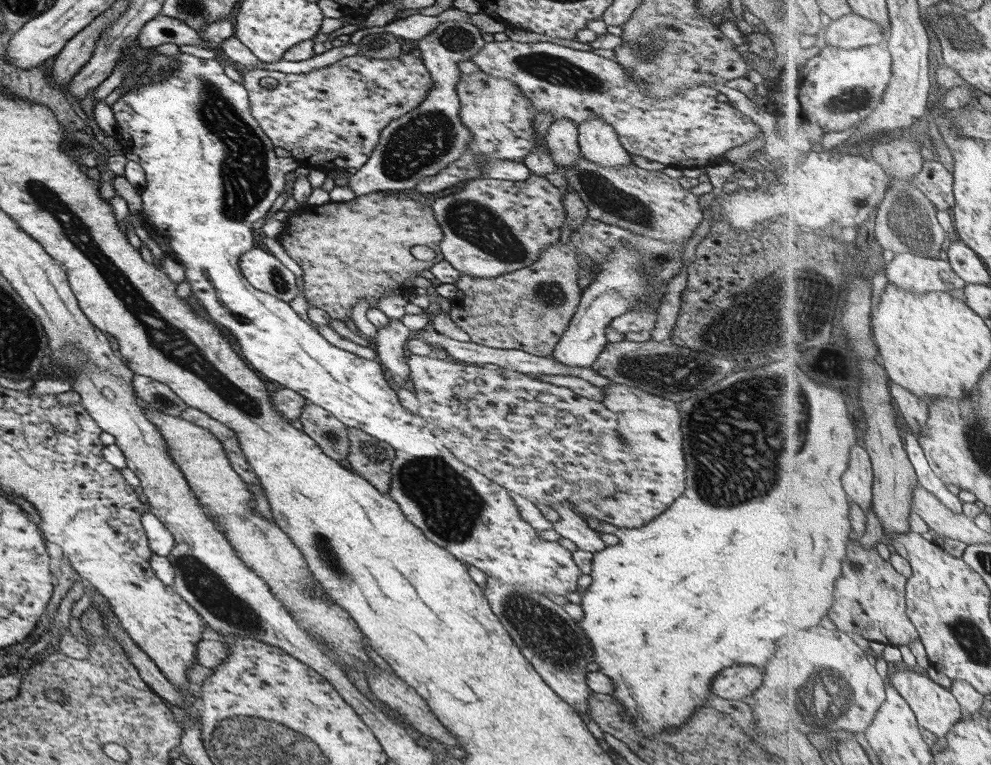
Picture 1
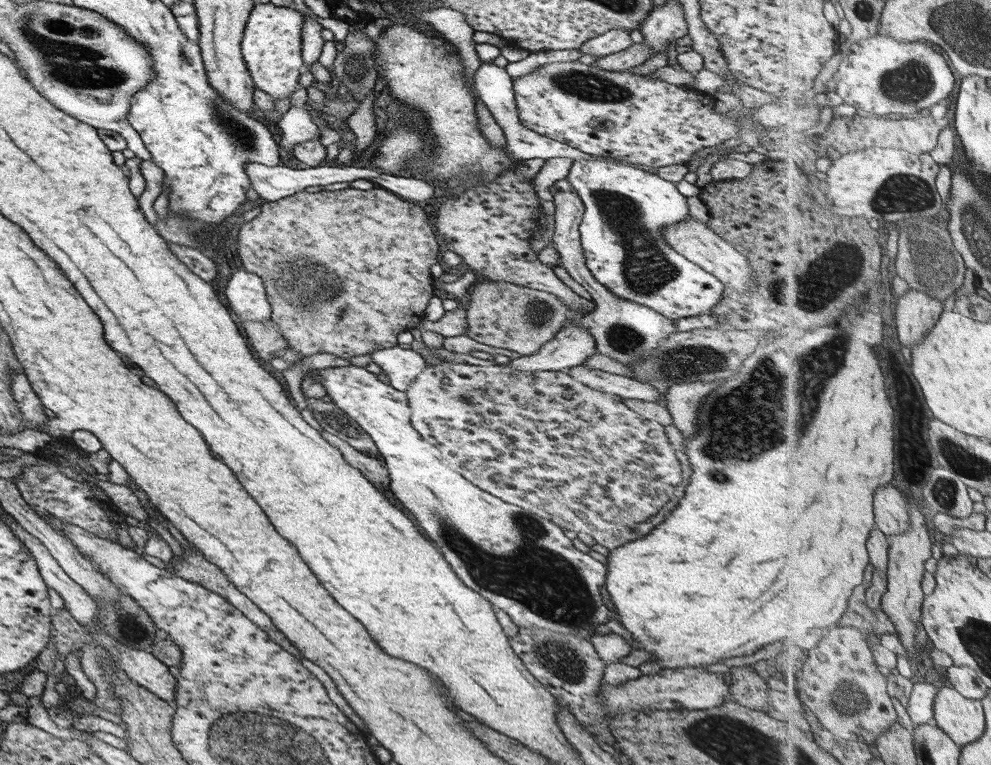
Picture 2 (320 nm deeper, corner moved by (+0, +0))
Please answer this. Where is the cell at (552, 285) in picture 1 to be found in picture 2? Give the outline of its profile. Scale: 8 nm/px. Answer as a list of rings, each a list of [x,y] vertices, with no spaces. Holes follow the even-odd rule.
[[[504,281],[475,284],[467,296],[469,302],[466,304],[464,334],[479,344],[504,349],[511,356],[525,357],[535,354],[554,337],[571,315],[556,296]]]

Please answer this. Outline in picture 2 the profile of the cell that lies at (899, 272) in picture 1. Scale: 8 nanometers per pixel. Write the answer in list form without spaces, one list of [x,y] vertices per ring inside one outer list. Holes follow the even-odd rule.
[[[911,289],[895,300],[898,338],[903,346],[911,350],[935,328],[943,314],[943,303],[931,294]]]

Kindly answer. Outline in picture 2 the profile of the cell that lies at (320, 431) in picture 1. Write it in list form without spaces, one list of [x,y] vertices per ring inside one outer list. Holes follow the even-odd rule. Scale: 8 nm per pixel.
[[[321,431],[320,435],[332,446],[335,447],[342,456],[342,459],[356,468],[373,486],[383,494],[389,486],[389,477],[383,461],[378,461],[375,456],[371,456],[361,451],[355,450],[344,440],[337,438],[333,434]]]

